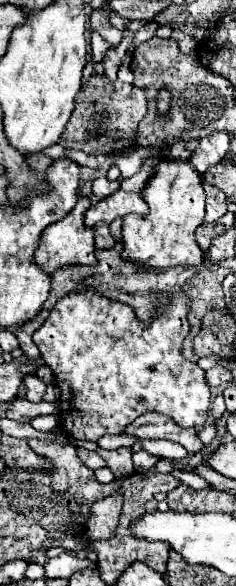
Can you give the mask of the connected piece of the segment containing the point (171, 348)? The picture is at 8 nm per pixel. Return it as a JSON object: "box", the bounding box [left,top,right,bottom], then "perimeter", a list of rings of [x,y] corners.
{"box":[32,289,210,441],"perimeter":[[[84,289],[84,291],[78,291],[78,293],[70,293],[66,297],[62,297],[56,307],[50,311],[48,319],[44,321],[44,325],[32,335],[34,343],[38,345],[40,353],[42,353],[42,359],[44,363],[52,369],[52,385],[56,385],[60,389],[60,397],[58,397],[58,405],[60,405],[60,425],[58,429],[68,435],[68,437],[74,437],[78,441],[96,441],[98,437],[106,435],[106,433],[124,433],[124,429],[140,415],[144,413],[162,413],[162,415],[168,415],[170,419],[174,419],[180,427],[202,427],[208,419],[208,409],[210,409],[210,389],[208,389],[208,383],[206,383],[206,377],[204,377],[204,369],[200,369],[196,363],[190,363],[184,359],[182,355],[182,341],[184,337],[188,335],[190,331],[190,325],[188,325],[188,311],[190,311],[190,305],[192,305],[192,299],[186,295],[186,293],[158,293],[160,299],[158,299],[158,305],[154,307],[154,317],[148,325],[144,325],[136,311],[128,305],[128,303],[122,303],[122,301],[114,301],[114,299],[108,299],[104,297],[102,293],[98,293],[96,289]]]}

